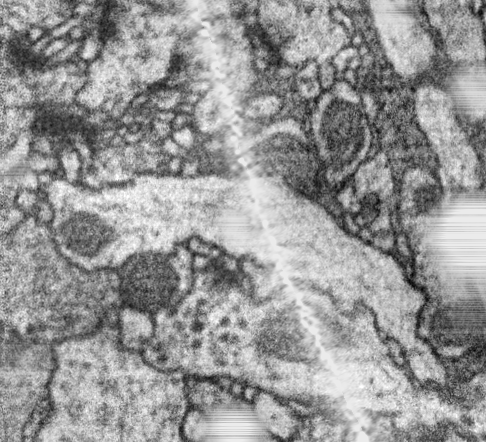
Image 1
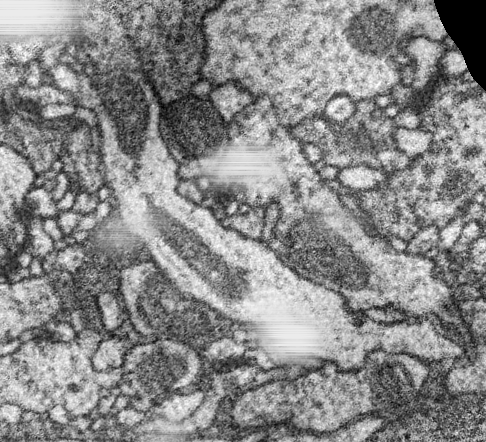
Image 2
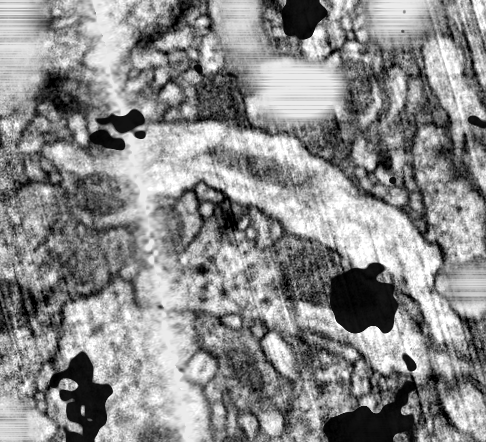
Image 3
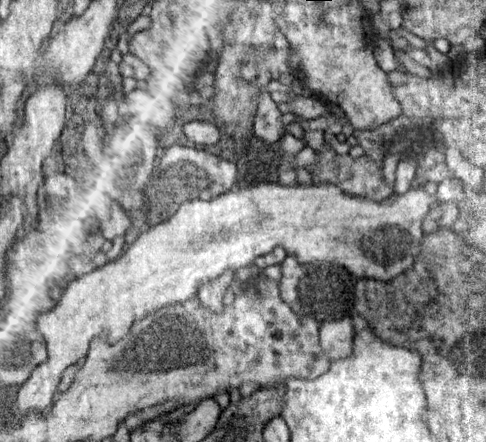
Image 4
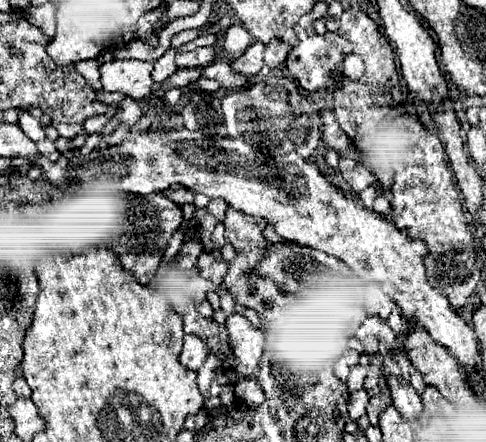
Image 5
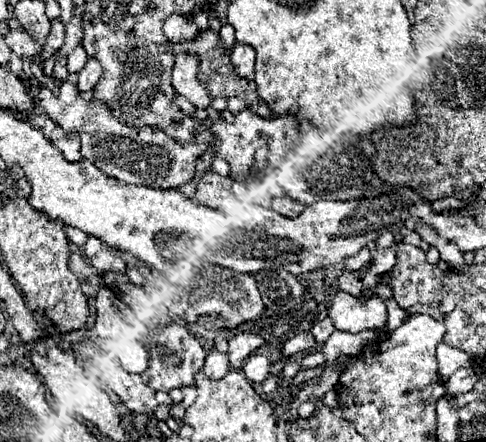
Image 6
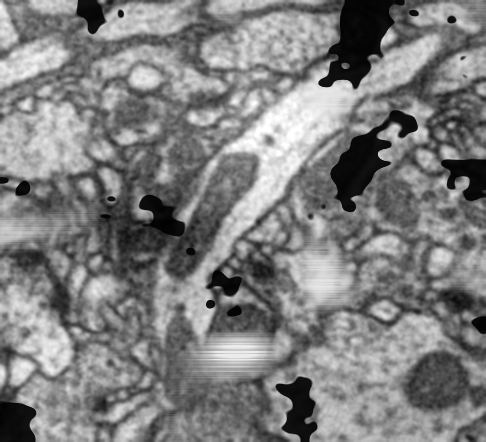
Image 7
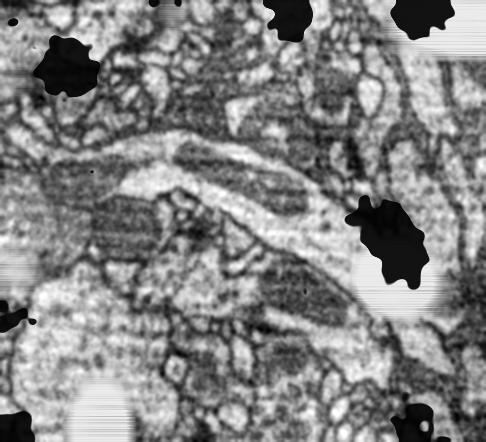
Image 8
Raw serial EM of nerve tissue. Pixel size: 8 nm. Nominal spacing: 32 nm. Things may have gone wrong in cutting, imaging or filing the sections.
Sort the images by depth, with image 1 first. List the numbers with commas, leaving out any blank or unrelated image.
1, 4, 3, 2, 8, 7, 6, 5

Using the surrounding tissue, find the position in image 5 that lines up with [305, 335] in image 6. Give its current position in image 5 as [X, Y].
[183, 64]

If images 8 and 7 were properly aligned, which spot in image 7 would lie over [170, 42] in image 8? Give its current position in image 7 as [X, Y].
[62, 264]

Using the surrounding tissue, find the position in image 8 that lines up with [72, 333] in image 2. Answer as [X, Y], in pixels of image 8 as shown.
[258, 30]

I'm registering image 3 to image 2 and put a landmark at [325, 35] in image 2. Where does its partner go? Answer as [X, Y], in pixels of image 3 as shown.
[138, 403]

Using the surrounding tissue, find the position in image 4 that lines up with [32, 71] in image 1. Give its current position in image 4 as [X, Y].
[444, 82]

